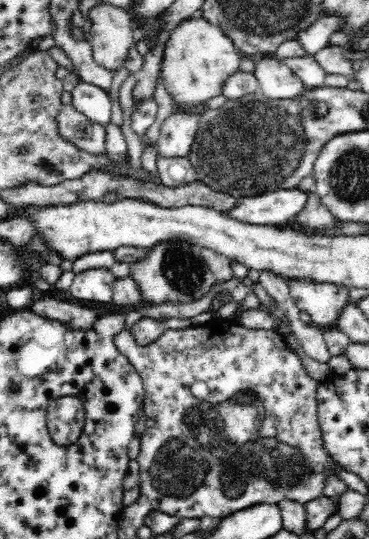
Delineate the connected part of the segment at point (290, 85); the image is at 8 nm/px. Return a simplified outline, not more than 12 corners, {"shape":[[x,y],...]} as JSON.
{"shape":[[265,57],[254,75],[270,99],[309,89],[281,59]]}

